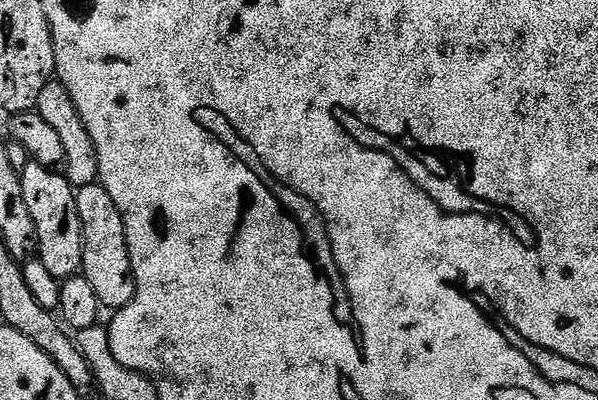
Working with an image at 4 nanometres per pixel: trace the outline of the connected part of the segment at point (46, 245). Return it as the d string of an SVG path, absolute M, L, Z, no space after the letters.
M35 162L28 163L26 170L20 173L20 181L22 194L26 197L26 206L30 210L30 218L34 218L38 258L50 269L54 278L62 282L69 280L84 266L84 235L82 222L78 218L76 189L64 177L63 171Z

